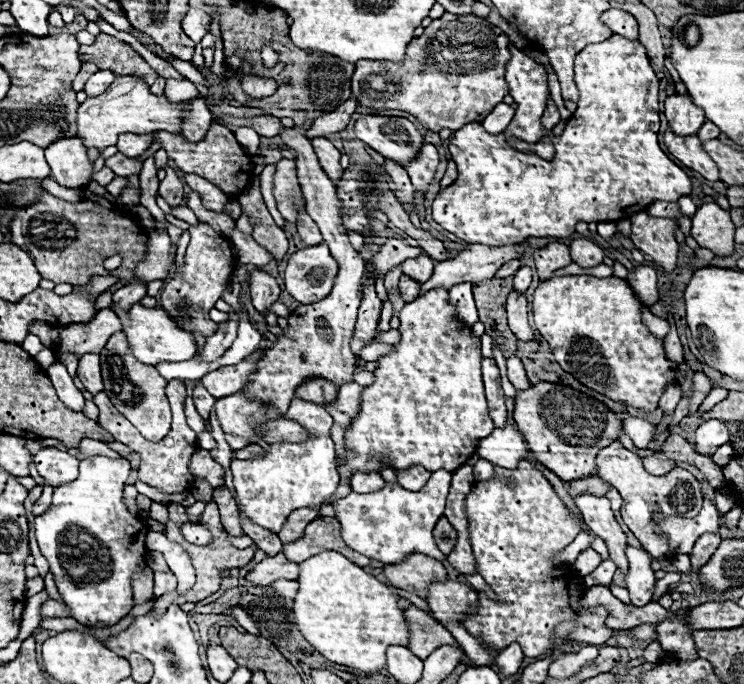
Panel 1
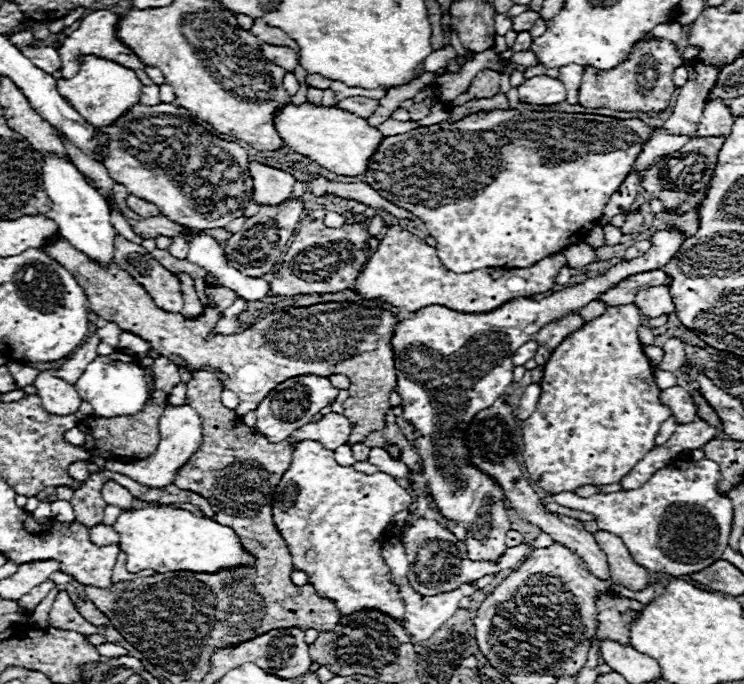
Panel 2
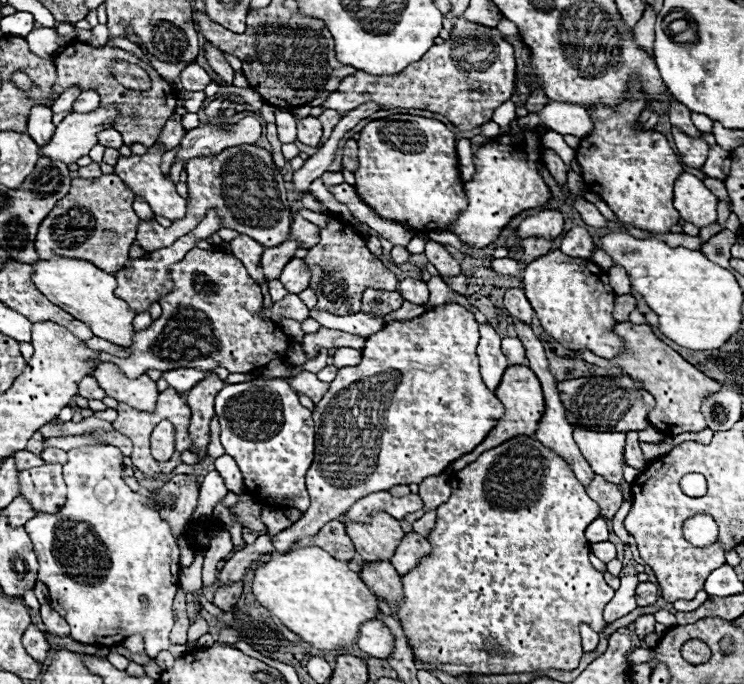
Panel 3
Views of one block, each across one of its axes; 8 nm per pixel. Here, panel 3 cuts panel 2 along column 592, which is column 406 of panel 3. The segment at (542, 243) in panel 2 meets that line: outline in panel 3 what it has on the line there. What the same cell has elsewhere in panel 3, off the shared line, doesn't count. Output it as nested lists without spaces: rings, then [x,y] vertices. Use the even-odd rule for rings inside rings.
[[[392,114],[368,122],[358,138],[360,168],[354,172],[356,190],[384,218],[420,232],[448,230],[466,208],[458,174],[454,134],[434,118]]]

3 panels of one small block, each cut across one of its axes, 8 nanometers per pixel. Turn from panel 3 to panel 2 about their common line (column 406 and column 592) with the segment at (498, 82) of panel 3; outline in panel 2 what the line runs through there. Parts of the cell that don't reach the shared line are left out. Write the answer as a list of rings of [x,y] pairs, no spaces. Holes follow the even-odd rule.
[[[646,38],[634,44],[630,58],[620,62],[612,70],[598,70],[594,66],[584,68],[578,104],[584,108],[610,108],[618,112],[644,112],[658,114],[668,108],[674,94],[674,70],[682,66],[684,60],[674,42],[662,38]]]

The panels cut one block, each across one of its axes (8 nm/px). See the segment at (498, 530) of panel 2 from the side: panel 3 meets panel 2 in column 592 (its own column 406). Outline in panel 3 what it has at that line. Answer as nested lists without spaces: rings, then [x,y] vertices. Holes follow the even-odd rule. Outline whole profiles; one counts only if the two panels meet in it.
[[[416,278],[402,280],[400,294],[404,296],[404,300],[408,300],[412,304],[426,304],[428,302],[428,288],[426,288],[424,280],[416,280]]]

